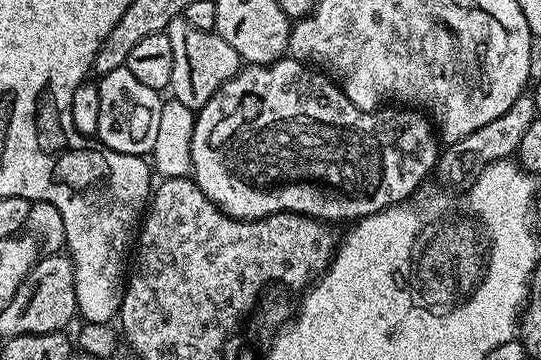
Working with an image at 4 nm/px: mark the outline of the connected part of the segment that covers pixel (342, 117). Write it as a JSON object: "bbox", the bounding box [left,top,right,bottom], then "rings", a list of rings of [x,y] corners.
{"bbox":[191,55,438,223],"rings":[[[285,55],[279,61],[268,65],[248,65],[241,68],[235,77],[224,82],[216,94],[196,113],[196,122],[192,132],[192,171],[191,176],[196,186],[213,201],[222,212],[239,221],[256,221],[260,217],[269,217],[272,213],[300,213],[304,217],[312,217],[315,221],[337,223],[348,221],[355,223],[361,217],[371,213],[380,213],[383,209],[401,204],[417,192],[416,188],[435,170],[438,160],[438,133],[433,122],[423,112],[412,107],[381,107],[375,111],[365,111],[354,107],[350,99],[346,99],[339,85],[319,69],[296,60],[291,55]]]}

